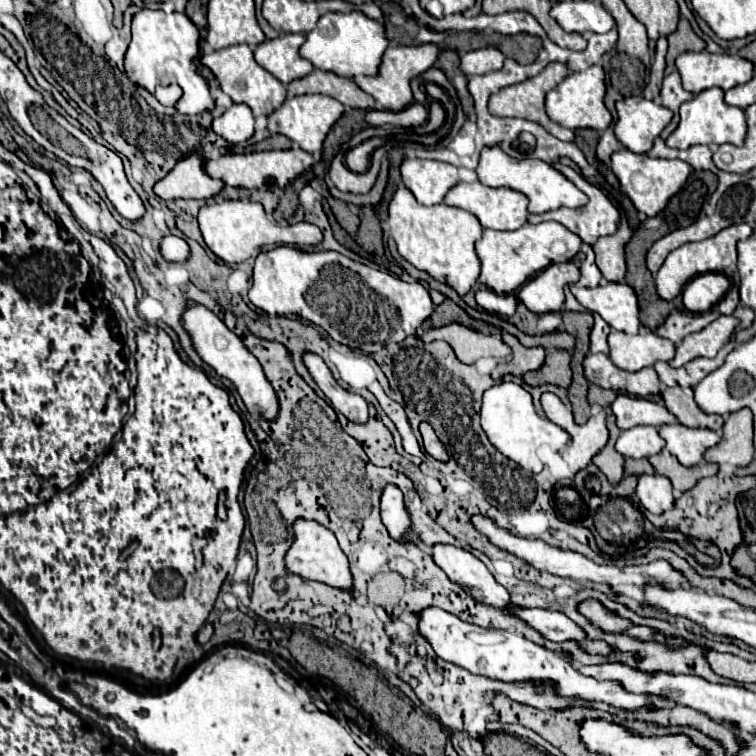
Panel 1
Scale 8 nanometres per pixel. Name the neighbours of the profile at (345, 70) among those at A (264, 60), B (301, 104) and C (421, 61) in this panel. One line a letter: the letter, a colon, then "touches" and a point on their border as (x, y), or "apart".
A: touches (303, 57)
B: apart
C: touches (378, 68)

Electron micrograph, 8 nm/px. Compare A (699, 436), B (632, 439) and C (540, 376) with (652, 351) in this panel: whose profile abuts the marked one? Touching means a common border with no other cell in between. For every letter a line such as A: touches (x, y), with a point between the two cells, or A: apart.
A: apart
B: apart
C: apart

